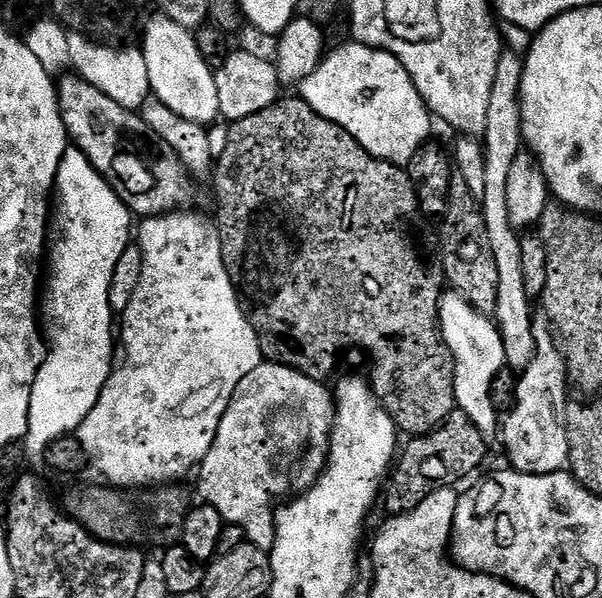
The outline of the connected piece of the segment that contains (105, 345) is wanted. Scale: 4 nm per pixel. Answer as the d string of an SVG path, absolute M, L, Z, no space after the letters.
M70 149L65 155L62 165L56 174L56 186L54 188L55 203L54 210L50 215L48 224L48 233L46 236L46 279L48 275L48 288L42 291L42 334L46 344L46 354L44 363L38 369L38 377L32 386L30 393L30 413L28 414L28 433L24 436L22 442L25 452L29 456L43 456L44 450L50 444L59 439L71 436L73 433L79 432L82 421L90 413L90 409L94 409L94 405L98 401L98 397L102 393L102 389L106 385L106 381L111 377L114 370L114 362L112 363L112 339L114 343L114 312L110 309L110 285L114 277L114 268L118 266L118 261L122 257L122 253L126 253L126 249L130 245L131 237L134 235L134 216L129 211L128 206L114 193L114 189L108 182L99 175L94 169L94 165L90 165L90 161L84 154L75 149Z

